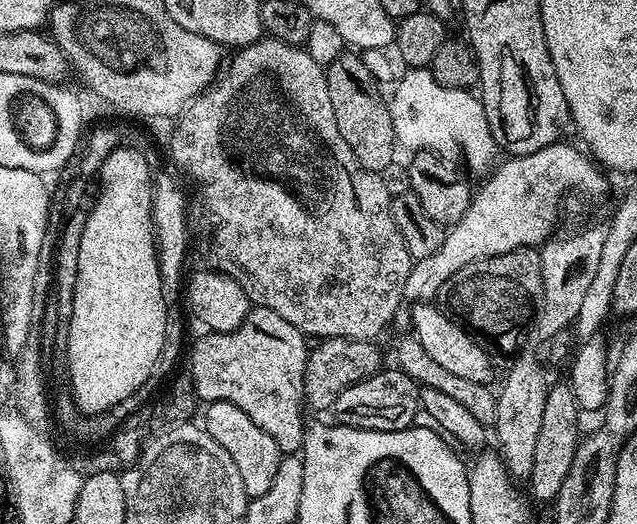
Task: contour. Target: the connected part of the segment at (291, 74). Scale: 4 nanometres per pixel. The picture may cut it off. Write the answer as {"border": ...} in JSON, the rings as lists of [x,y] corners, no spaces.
{"border":[[[265,35],[261,40],[251,43],[250,45],[238,48],[237,53],[233,57],[233,62],[229,65],[229,74],[218,76],[213,84],[208,89],[204,89],[202,93],[197,94],[197,103],[192,105],[188,113],[185,114],[184,120],[179,123],[175,129],[175,135],[168,138],[167,145],[169,145],[169,153],[173,156],[173,161],[177,165],[182,165],[185,168],[185,173],[191,180],[197,184],[197,197],[201,200],[201,209],[205,212],[205,221],[213,228],[213,234],[205,241],[205,257],[212,268],[229,274],[230,277],[235,278],[241,286],[244,287],[245,293],[249,296],[250,302],[254,306],[270,309],[275,311],[275,315],[283,315],[283,319],[287,319],[287,323],[291,323],[298,331],[308,335],[313,339],[324,339],[326,337],[346,337],[347,339],[355,339],[356,341],[373,341],[377,336],[388,327],[393,321],[393,316],[397,313],[397,308],[403,305],[403,298],[405,295],[405,284],[407,283],[407,275],[411,275],[413,270],[414,259],[408,253],[403,239],[403,235],[393,222],[392,211],[390,209],[391,195],[387,191],[387,187],[383,183],[381,174],[367,171],[355,159],[355,155],[351,151],[351,147],[347,147],[347,143],[343,140],[343,135],[339,135],[339,127],[335,127],[335,111],[331,107],[331,95],[329,94],[329,84],[325,81],[325,69],[313,60],[308,50],[299,45],[288,45],[279,39]]]}

